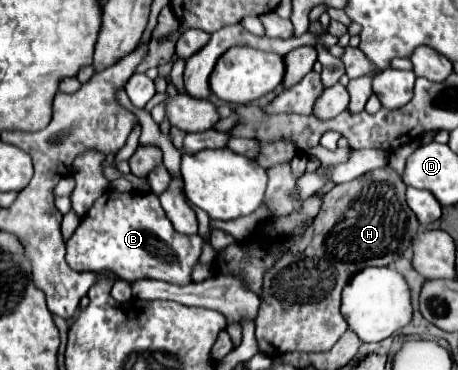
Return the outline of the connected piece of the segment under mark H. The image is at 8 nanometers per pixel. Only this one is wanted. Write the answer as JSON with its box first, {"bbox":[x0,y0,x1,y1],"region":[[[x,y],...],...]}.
{"bbox":[256,166,422,354],"region":[[[384,166],[338,184],[322,196],[322,208],[310,228],[288,246],[282,244],[278,262],[264,274],[256,316],[256,340],[262,354],[326,352],[340,340],[348,330],[340,312],[342,288],[364,264],[394,264],[412,246],[412,234],[422,228],[406,204],[404,192],[402,178]]]}

